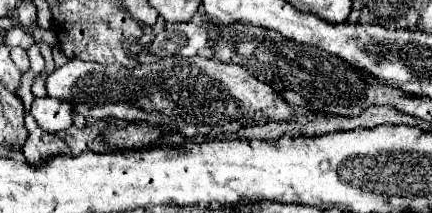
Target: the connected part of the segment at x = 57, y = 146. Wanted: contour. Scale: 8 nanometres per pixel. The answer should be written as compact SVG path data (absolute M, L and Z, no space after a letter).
M24 115L24 119L26 119L26 129L30 131L30 137L24 143L22 153L26 161L30 161L30 165L40 165L48 157L62 153L66 149L66 141L58 135L42 131L32 115Z

